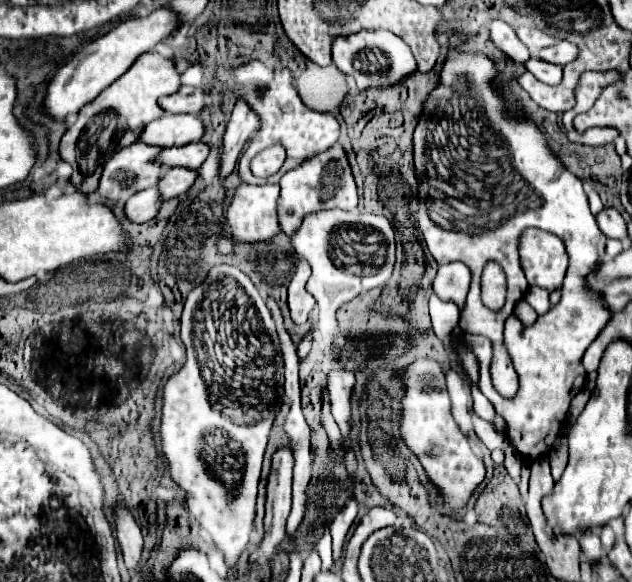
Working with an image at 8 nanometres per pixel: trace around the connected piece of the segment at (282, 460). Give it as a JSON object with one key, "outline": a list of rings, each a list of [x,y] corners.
{"outline":[[[280,448],[272,458],[272,474],[268,482],[268,500],[266,500],[266,516],[264,516],[264,538],[248,560],[256,566],[262,566],[274,556],[286,534],[286,520],[292,508],[290,460],[294,458],[288,448]]]}

